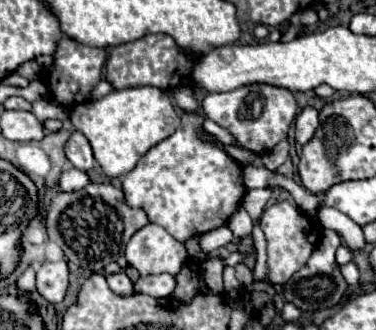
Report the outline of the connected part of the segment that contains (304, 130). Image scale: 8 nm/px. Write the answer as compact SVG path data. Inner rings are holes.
M307 105L297 115L297 119L295 119L295 141L299 145L305 145L313 137L315 129L319 125L319 119L317 117L319 117L319 111L315 107L311 107L311 105Z

